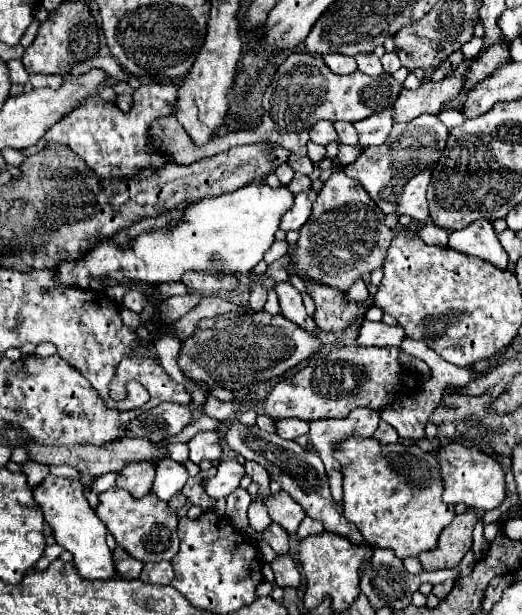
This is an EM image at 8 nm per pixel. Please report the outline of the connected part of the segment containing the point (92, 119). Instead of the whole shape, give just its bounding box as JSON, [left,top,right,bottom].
[21,84,177,180]

